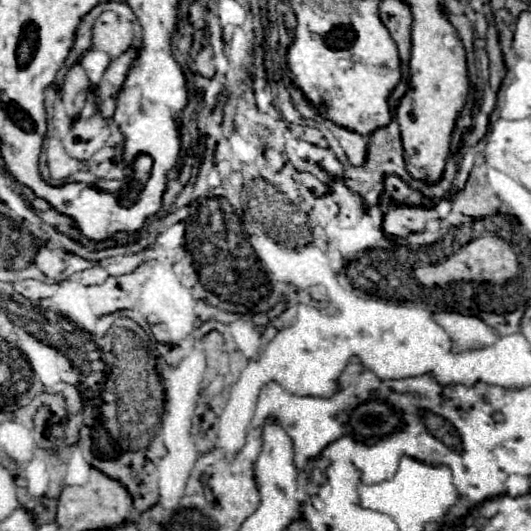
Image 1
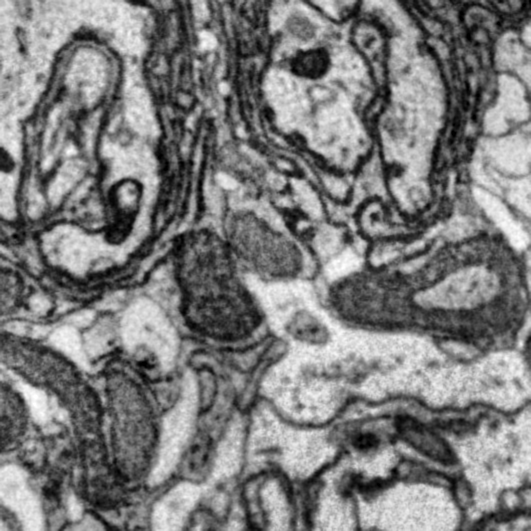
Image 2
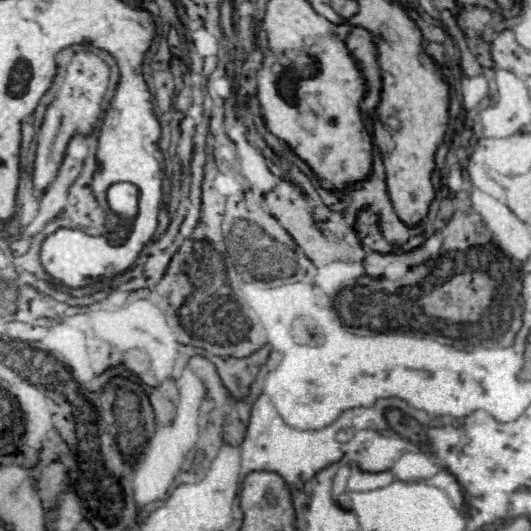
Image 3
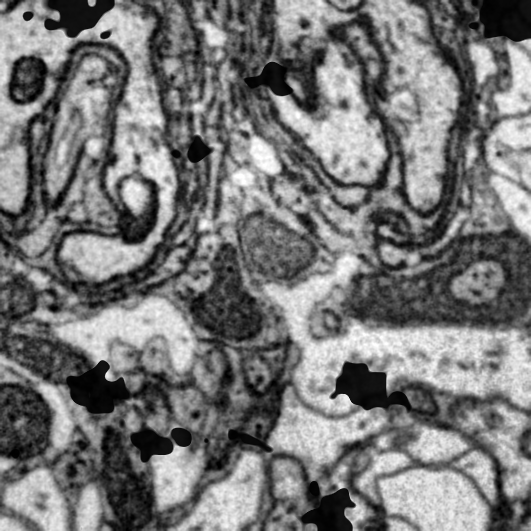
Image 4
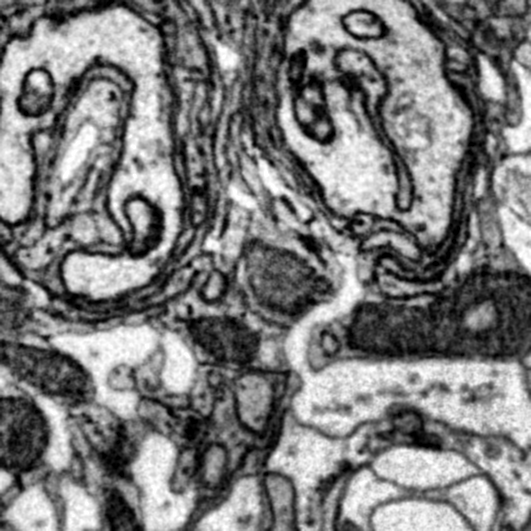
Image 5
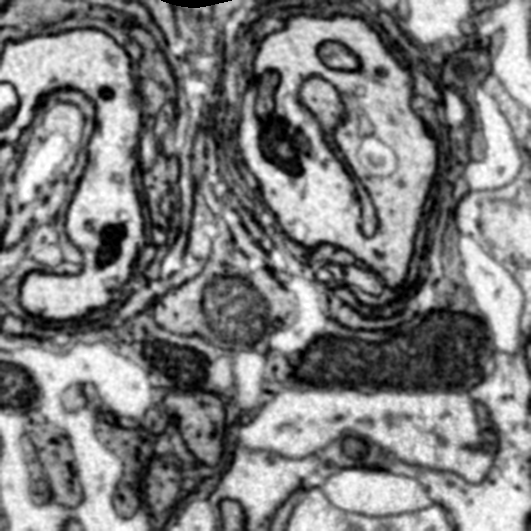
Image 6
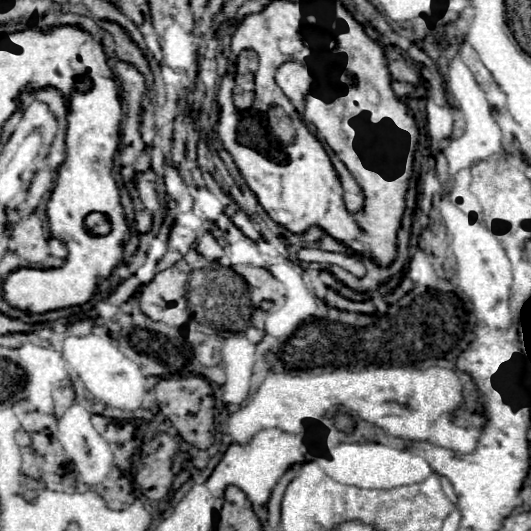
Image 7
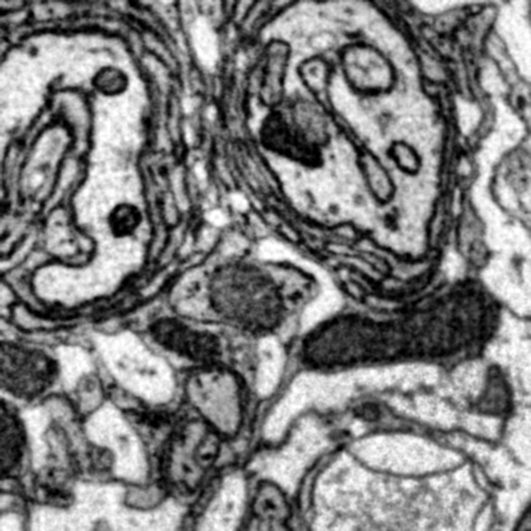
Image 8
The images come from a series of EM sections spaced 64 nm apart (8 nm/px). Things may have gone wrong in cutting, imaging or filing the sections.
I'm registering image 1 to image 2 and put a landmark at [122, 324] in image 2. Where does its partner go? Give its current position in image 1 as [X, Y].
[132, 292]

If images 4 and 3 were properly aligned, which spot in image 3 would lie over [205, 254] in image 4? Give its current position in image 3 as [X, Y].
[187, 264]

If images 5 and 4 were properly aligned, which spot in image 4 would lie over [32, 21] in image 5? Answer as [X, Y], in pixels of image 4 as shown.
[17, 11]

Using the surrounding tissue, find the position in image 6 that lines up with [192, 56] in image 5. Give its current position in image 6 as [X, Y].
[161, 74]

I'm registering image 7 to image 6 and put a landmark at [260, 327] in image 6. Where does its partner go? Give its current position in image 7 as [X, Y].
[249, 307]

